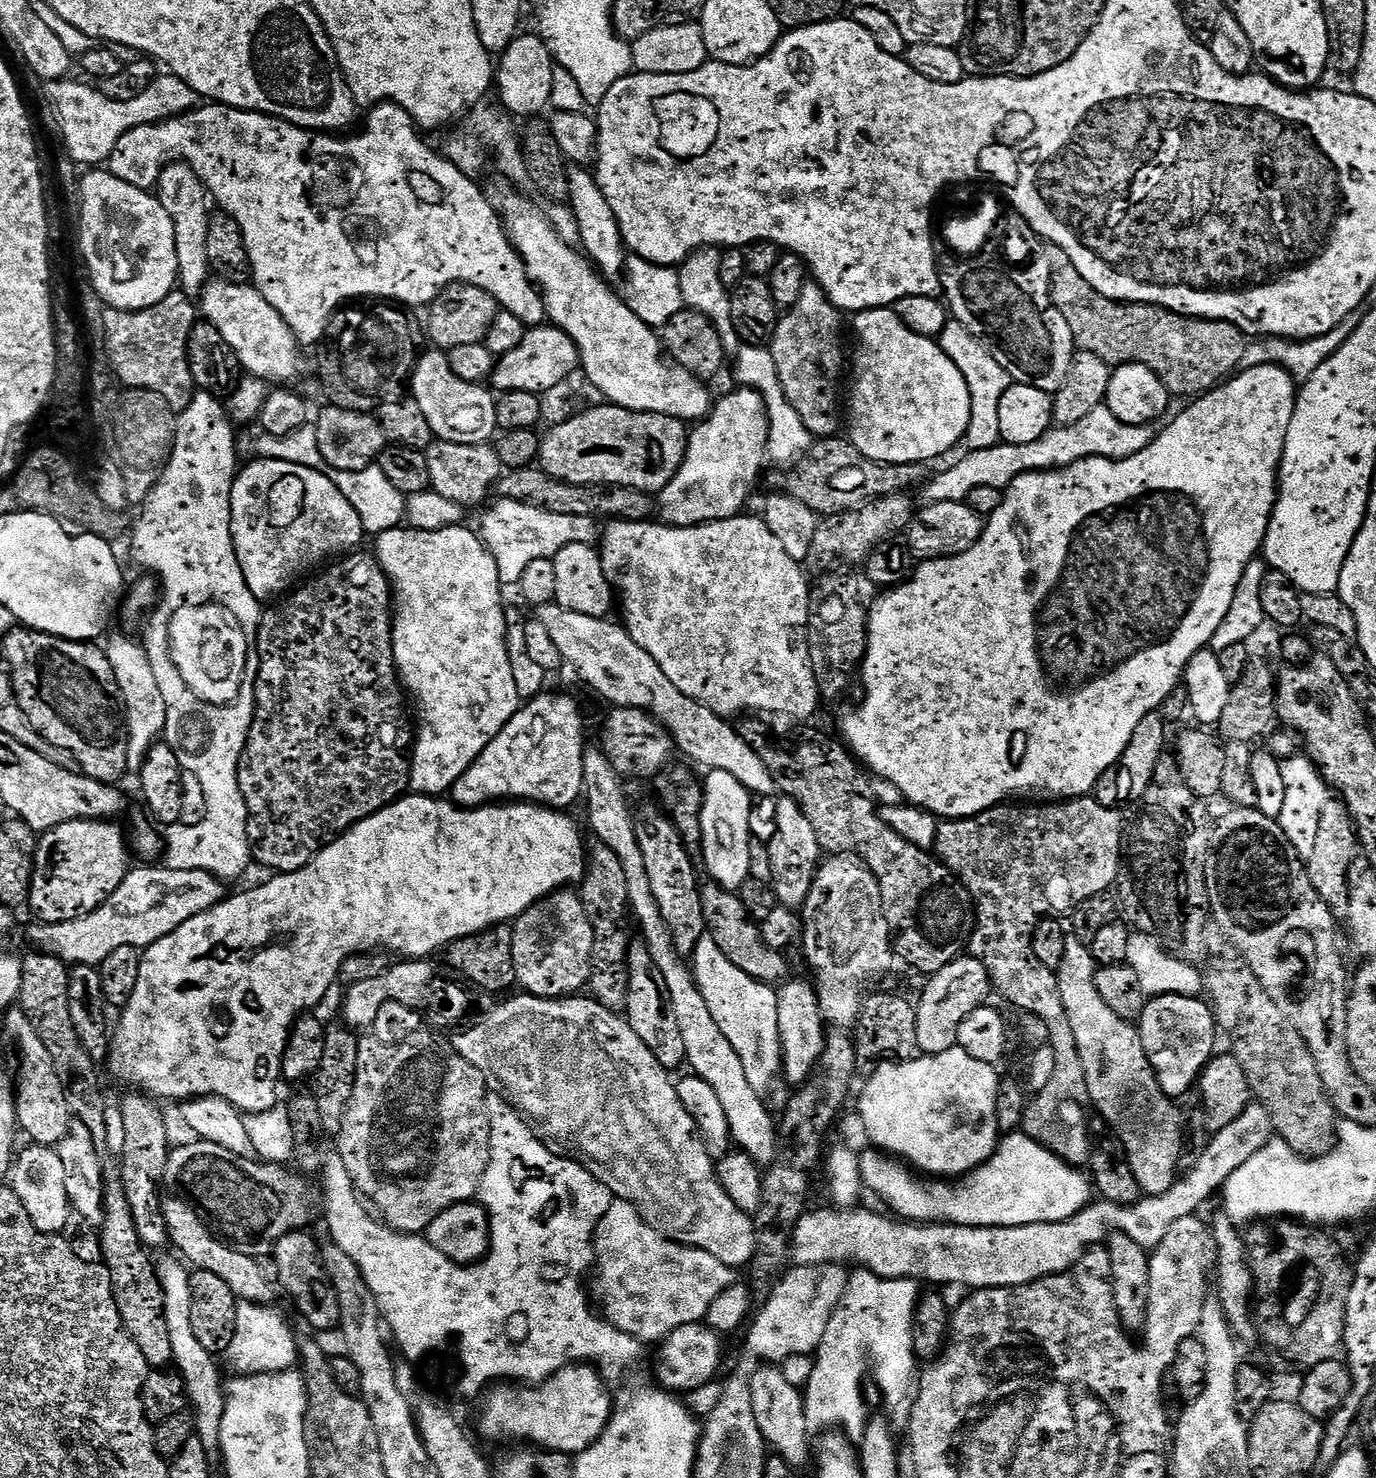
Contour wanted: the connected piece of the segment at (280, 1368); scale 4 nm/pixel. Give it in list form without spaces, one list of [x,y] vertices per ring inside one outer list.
[[[239,1303],[236,1310],[236,1332],[230,1342],[226,1359],[232,1363],[232,1372],[246,1376],[265,1376],[271,1372],[286,1372],[298,1364],[298,1336],[275,1312],[275,1307],[263,1304]]]

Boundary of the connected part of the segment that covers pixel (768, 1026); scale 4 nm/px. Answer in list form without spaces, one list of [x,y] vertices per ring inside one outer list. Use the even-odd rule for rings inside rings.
[[[705,934],[698,942],[696,951],[690,957],[690,967],[695,975],[696,984],[700,987],[702,998],[706,998],[706,1006],[710,1006],[710,1014],[714,1014],[714,1022],[718,1022],[718,1030],[726,1034],[730,1046],[742,1058],[742,1070],[746,1070],[746,1079],[750,1086],[758,1095],[767,1097],[768,1091],[779,1081],[782,1076],[782,1057],[780,1054],[780,1031],[778,1030],[778,998],[776,997],[777,989],[770,984],[763,984],[750,974],[738,970],[722,950],[718,950],[718,942],[714,942],[711,936]]]

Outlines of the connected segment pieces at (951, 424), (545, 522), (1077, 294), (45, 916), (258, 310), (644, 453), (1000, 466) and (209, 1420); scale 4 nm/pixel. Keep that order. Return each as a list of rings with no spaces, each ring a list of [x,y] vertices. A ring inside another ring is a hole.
[[[891,307],[867,308],[865,312],[855,313],[850,328],[856,331],[856,357],[850,360],[850,376],[852,372],[852,397],[848,400],[848,420],[846,416],[846,436],[866,458],[874,462],[890,462],[891,464],[923,464],[933,462],[939,456],[944,456],[956,443],[963,441],[970,426],[970,390],[966,386],[966,378],[962,378],[962,370],[950,362],[950,358],[940,348],[939,343],[931,336],[919,336],[910,331],[898,318],[898,314]]]
[[[497,499],[495,503],[485,514],[479,531],[484,545],[498,562],[499,578],[506,586],[517,585],[523,571],[539,558],[551,559],[558,550],[570,544],[593,545],[600,536],[599,525],[594,518],[553,514],[528,503],[514,502],[513,499]]]
[[[1046,243],[1046,259],[1052,271],[1052,301],[1058,306],[1058,314],[1066,318],[1066,326],[1070,326],[1079,351],[1098,354],[1098,358],[1113,366],[1140,363],[1149,367],[1176,398],[1199,398],[1229,379],[1243,365],[1250,340],[1238,326],[1225,320],[1184,316],[1157,304],[1111,300],[1098,294],[1098,290],[1078,274],[1066,250]]]
[[[71,820],[41,833],[36,843],[35,869],[28,895],[29,909],[32,908],[39,923],[61,924],[85,917],[108,900],[122,884],[126,874],[131,871],[132,854],[125,831],[123,834],[121,828],[115,824],[105,820]]]
[[[223,278],[209,279],[198,298],[198,308],[207,323],[218,326],[218,334],[230,342],[238,354],[241,369],[249,377],[261,378],[266,382],[288,382],[300,372],[301,345],[296,342],[296,335],[290,326],[262,298],[255,286],[248,282],[237,282]]]
[[[600,402],[597,408],[577,411],[568,421],[549,427],[540,441],[538,464],[555,480],[567,480],[569,484],[617,484],[623,488],[659,494],[682,466],[688,449],[689,431],[689,425],[685,421],[673,416],[635,412],[619,408],[611,402]]]
[[[1101,406],[1090,410],[1090,414],[1082,418],[1082,422],[1053,427],[1044,436],[1025,445],[1001,442],[986,450],[965,451],[964,457],[957,464],[950,465],[945,472],[940,472],[937,476],[935,473],[923,485],[922,500],[924,504],[967,501],[970,490],[978,490],[978,486],[994,486],[1004,490],[1014,482],[1014,478],[1027,472],[1050,472],[1053,468],[1065,468],[1091,456],[1121,460],[1138,454],[1138,450],[1146,450],[1157,431],[1155,423],[1127,425],[1126,422],[1119,421],[1108,407]]]
[[[179,1259],[176,1260],[164,1260],[156,1264],[156,1276],[160,1279],[164,1291],[164,1317],[166,1330],[170,1330],[172,1364],[178,1375],[184,1379],[184,1394],[190,1405],[192,1418],[196,1422],[195,1439],[202,1442],[202,1446],[209,1454],[216,1454],[220,1450],[226,1380],[225,1377],[220,1377],[220,1368],[216,1365],[217,1357],[210,1350],[206,1350],[206,1346],[202,1346],[198,1338],[194,1338],[194,1326],[190,1326],[190,1282],[188,1281],[190,1272]]]

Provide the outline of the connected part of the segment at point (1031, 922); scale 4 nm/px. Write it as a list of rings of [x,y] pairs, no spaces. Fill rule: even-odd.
[[[1095,798],[1044,802],[1036,806],[1040,808],[1019,808],[1016,804],[1019,803],[1005,802],[987,808],[977,816],[964,816],[960,820],[945,819],[937,826],[934,852],[939,863],[951,870],[966,886],[972,899],[976,929],[972,937],[971,932],[967,937],[967,951],[982,962],[982,966],[986,966],[997,993],[1000,991],[1016,1010],[1036,1014],[1049,1026],[1047,1047],[1054,1050],[1054,1070],[1050,1074],[1050,1082],[1046,1082],[1040,1093],[1031,1097],[1025,1108],[1022,1131],[1068,1164],[1084,1166],[1091,1158],[1093,1139],[1090,1120],[1087,1120],[1089,1109],[1086,1105],[1089,1099],[1086,1070],[1082,1070],[1082,1054],[1078,1054],[1078,1042],[1074,1042],[1074,1030],[1062,1006],[1057,973],[1035,957],[1032,935],[1043,918],[1067,917],[1083,900],[1109,891],[1115,885],[1122,863],[1125,817],[1119,816],[1121,813],[1115,808],[1100,805]]]

